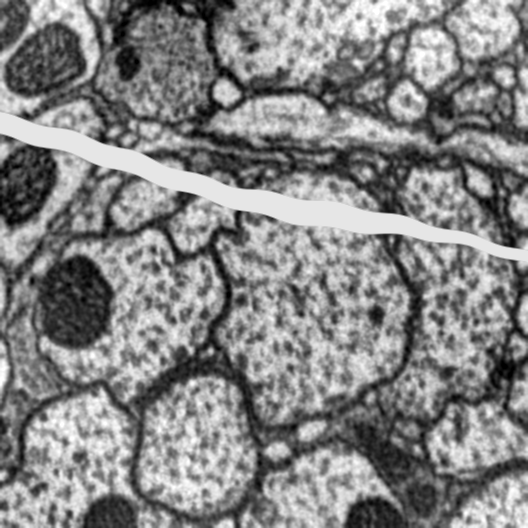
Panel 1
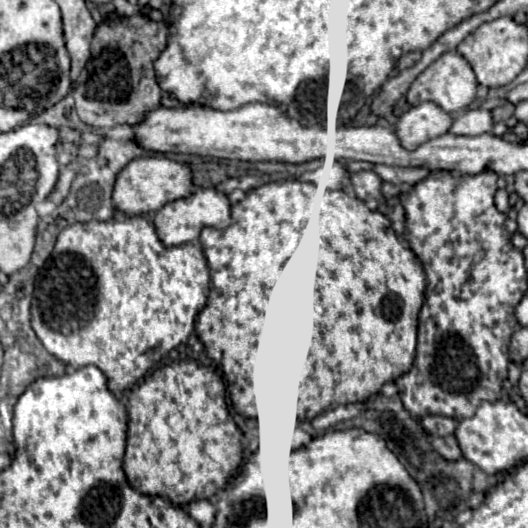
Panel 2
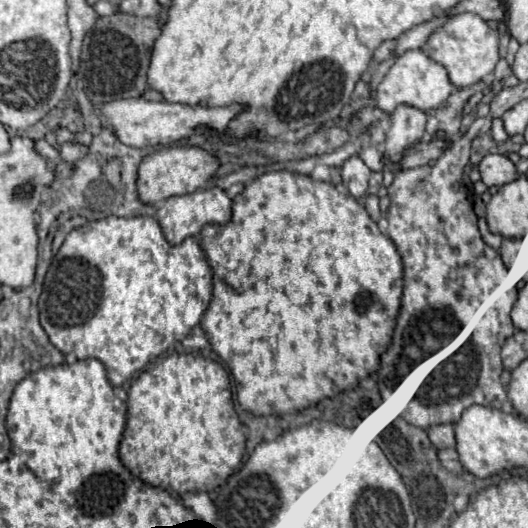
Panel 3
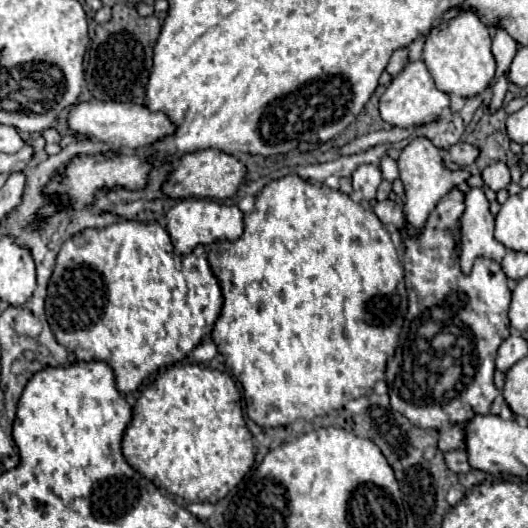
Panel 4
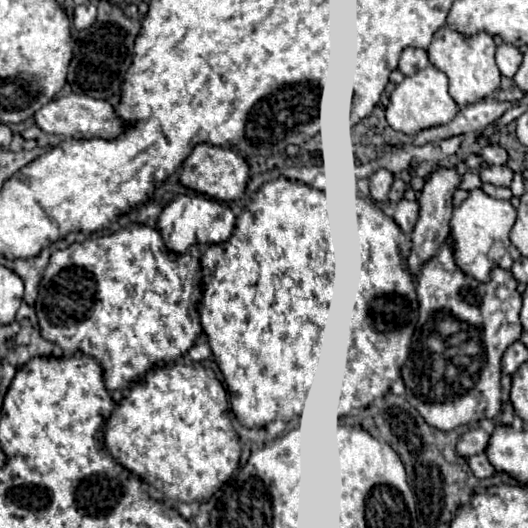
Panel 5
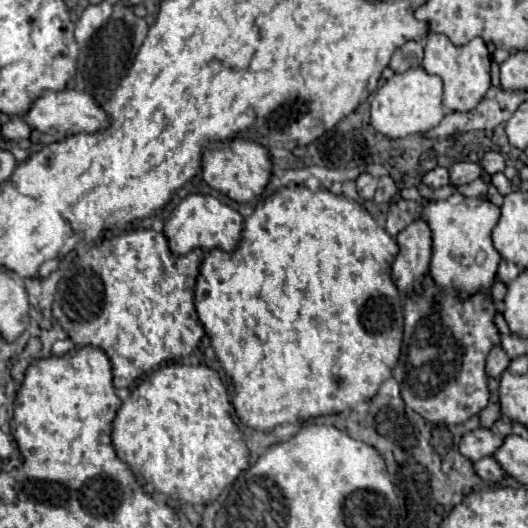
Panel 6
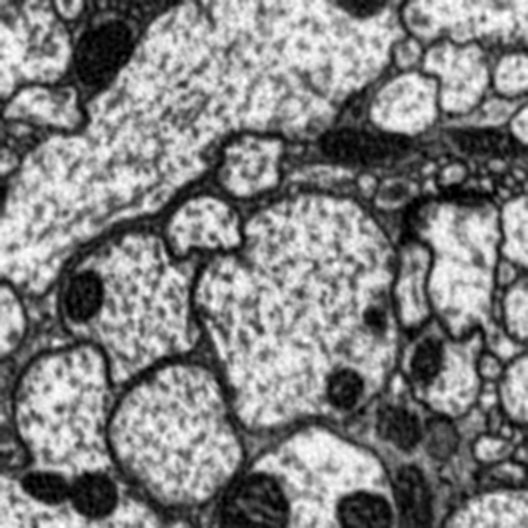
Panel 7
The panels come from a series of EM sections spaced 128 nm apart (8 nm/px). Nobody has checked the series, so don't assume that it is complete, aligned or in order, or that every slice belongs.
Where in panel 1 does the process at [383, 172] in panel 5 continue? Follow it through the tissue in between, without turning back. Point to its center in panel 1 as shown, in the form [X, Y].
[364, 173]

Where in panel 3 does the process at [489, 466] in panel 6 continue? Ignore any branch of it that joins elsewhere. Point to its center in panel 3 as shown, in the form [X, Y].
[450, 460]

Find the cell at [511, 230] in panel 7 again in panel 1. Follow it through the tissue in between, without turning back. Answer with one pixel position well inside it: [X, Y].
[527, 210]

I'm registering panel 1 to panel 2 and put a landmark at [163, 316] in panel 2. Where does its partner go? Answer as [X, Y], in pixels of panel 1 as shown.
[177, 328]

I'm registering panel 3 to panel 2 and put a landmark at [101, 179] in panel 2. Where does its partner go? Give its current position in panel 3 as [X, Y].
[110, 178]

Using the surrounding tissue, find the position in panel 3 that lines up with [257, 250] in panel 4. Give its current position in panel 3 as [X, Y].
[245, 241]

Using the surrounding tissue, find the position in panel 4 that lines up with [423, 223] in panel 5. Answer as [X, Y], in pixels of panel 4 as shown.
[408, 222]

